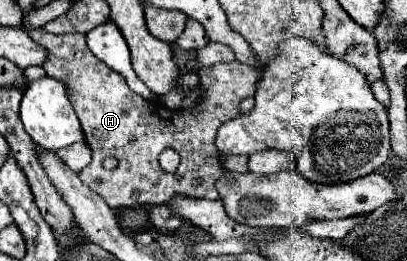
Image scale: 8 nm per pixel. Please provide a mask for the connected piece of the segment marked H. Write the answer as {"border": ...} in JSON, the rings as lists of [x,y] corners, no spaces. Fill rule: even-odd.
{"border":[[[32,27],[26,33],[48,51],[42,63],[44,71],[50,77],[62,77],[68,81],[70,99],[74,101],[74,109],[80,117],[86,143],[92,149],[92,163],[78,173],[84,185],[98,193],[112,209],[132,205],[164,205],[176,193],[218,199],[214,183],[222,175],[224,167],[214,145],[216,131],[222,123],[240,115],[242,99],[254,97],[258,81],[262,81],[262,69],[240,61],[202,67],[198,77],[206,89],[206,99],[200,113],[192,117],[182,111],[170,111],[170,119],[166,119],[158,113],[152,101],[136,97],[124,77],[110,71],[110,67],[106,67],[88,49],[86,35],[52,35],[42,27]],[[168,147],[176,147],[176,153],[182,159],[176,173],[164,173],[158,163],[158,155]],[[106,157],[118,159],[118,167],[114,171],[106,171],[102,167]]]}

